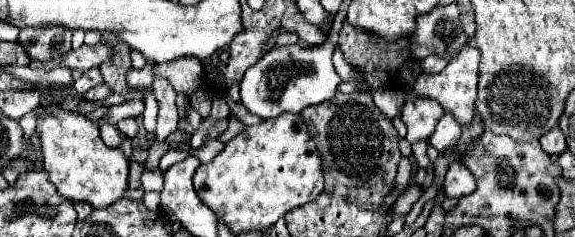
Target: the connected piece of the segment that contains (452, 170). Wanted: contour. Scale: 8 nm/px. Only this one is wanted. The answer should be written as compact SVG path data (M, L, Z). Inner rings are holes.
M451 162L447 176L445 176L445 194L449 198L461 198L471 194L477 186L475 186L475 178L471 176L471 172L461 164L461 162Z

